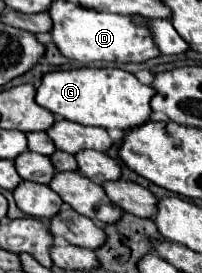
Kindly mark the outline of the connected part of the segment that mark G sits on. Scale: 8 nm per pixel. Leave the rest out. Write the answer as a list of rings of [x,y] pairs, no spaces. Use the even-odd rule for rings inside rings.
[[[79,68],[69,72],[49,72],[37,88],[37,104],[47,108],[59,118],[101,128],[133,130],[149,122],[151,98],[155,88],[141,84],[133,74],[119,68]]]

